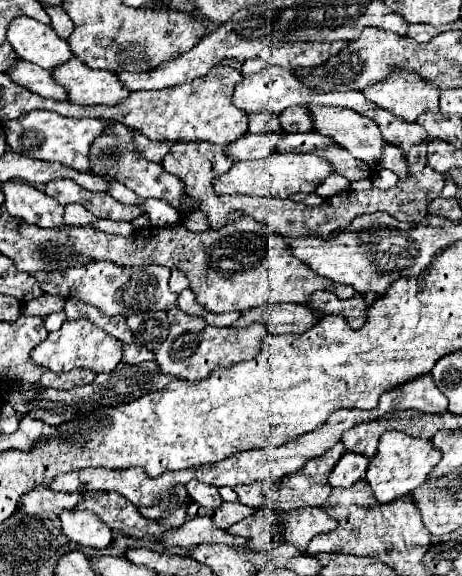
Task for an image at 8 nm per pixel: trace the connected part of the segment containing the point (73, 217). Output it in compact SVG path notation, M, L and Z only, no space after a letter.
M80 204L64 206L64 222L70 226L92 226L96 220L98 218L92 216L92 212L82 208Z

